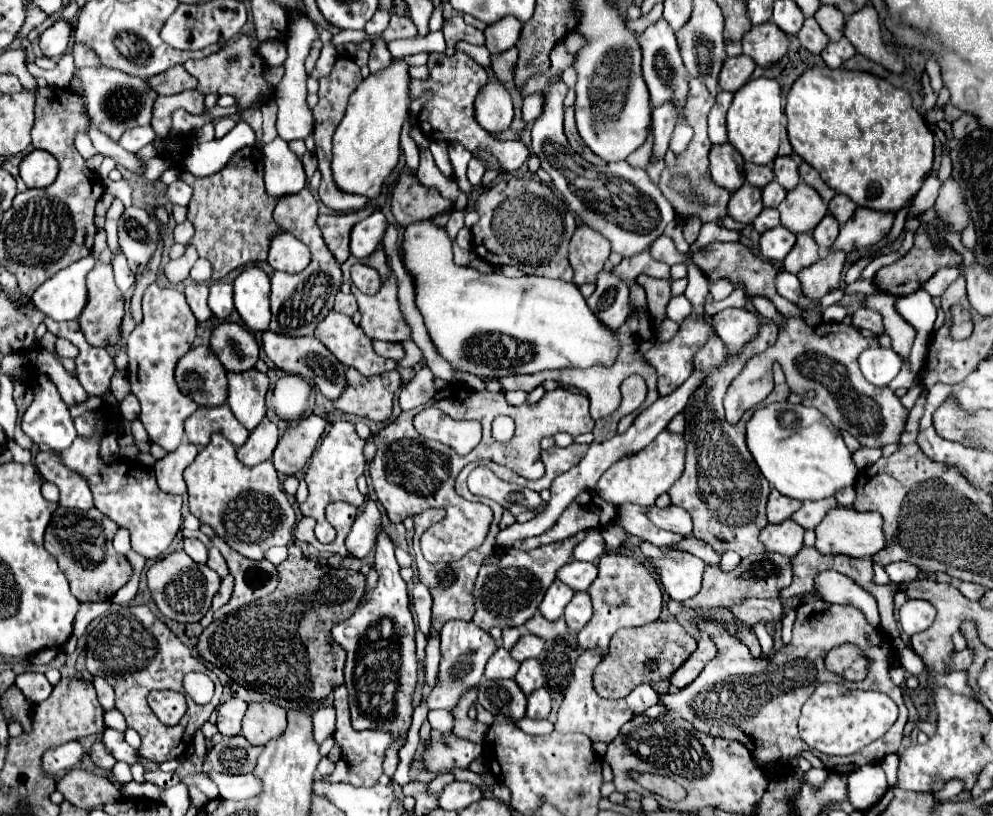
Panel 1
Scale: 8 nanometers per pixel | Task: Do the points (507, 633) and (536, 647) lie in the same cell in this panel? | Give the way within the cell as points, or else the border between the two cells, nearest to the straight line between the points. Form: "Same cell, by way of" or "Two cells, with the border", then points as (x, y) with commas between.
Two cells, with the border (510, 651), (516, 645), (516, 642), (518, 642), (518, 640), (520, 639), (520, 636), (523, 634), (523, 630)

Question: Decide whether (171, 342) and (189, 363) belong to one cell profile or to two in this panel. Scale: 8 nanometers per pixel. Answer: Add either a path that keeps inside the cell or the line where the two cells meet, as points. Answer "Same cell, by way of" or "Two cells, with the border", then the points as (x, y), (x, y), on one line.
Two cells, with the border (193, 347), (178, 360), (175, 369), (175, 379), (180, 392), (191, 398), (199, 407)

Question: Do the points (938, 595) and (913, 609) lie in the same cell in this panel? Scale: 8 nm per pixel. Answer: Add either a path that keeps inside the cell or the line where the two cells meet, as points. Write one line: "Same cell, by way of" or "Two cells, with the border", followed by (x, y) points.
Two cells, with the border (907, 599), (927, 600), (930, 604), (933, 604), (933, 607), (937, 610), (937, 616), (932, 626), (928, 630), (915, 634), (911, 637)

